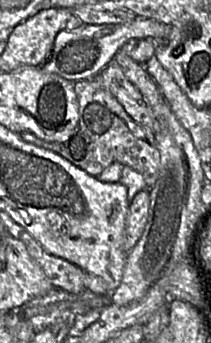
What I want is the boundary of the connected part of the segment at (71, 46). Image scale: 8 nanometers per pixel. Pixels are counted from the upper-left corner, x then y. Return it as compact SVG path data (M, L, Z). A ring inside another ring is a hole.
M136 17L131 22L124 24L83 24L73 31L61 31L55 38L50 56L40 68L73 83L88 80L96 77L113 62L116 53L129 40L146 38L155 41L166 41L170 34L171 25L154 19Z

